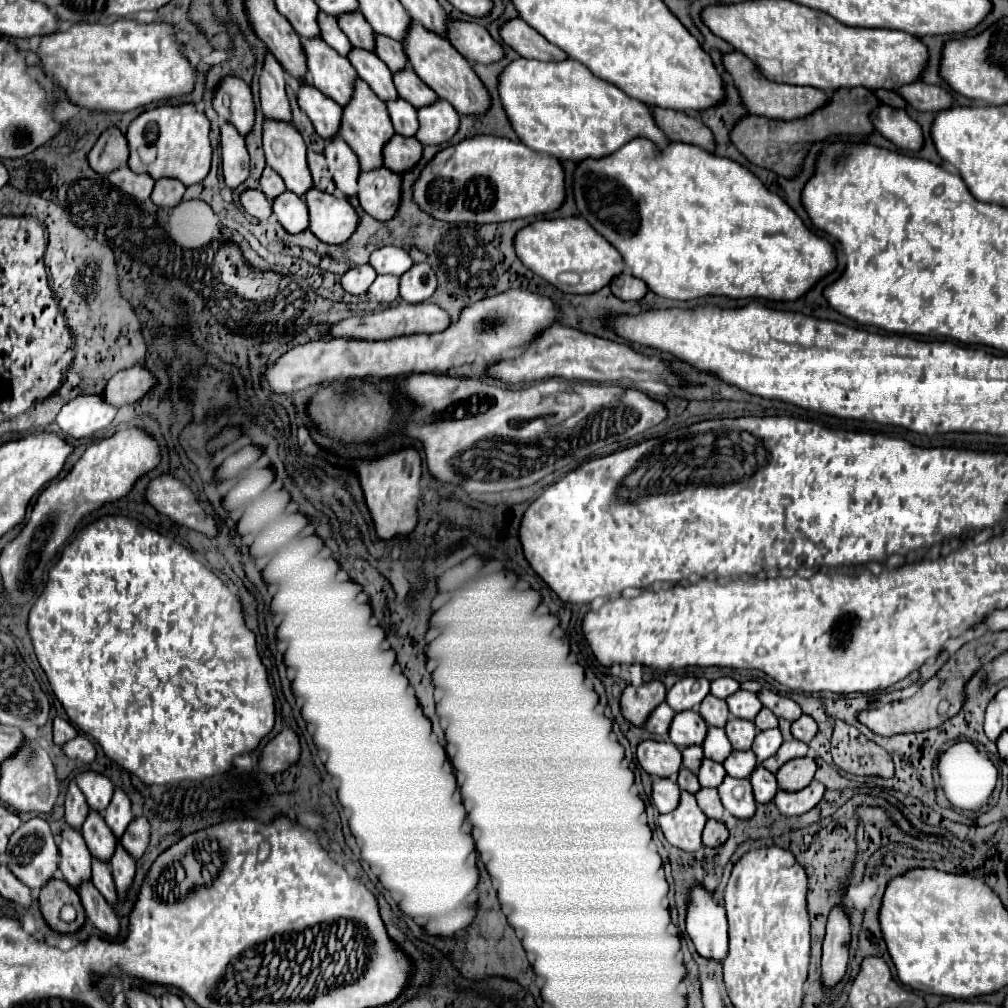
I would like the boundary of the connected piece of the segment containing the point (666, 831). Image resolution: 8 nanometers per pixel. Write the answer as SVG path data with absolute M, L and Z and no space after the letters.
M690 792L680 794L680 804L674 812L660 814L658 824L664 838L686 852L696 852L702 846L702 830L706 824L706 814L696 804Z

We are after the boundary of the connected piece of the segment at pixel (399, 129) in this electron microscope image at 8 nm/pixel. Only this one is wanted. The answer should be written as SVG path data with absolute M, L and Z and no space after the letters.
M398 98L398 100L392 100L390 104L386 104L386 108L388 108L388 114L390 114L396 134L402 134L402 136L416 134L418 118L416 118L416 108L410 102Z

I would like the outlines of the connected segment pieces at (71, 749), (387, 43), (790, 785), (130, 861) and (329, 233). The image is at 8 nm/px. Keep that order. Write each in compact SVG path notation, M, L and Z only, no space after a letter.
M78 734L74 740L66 742L66 744L62 746L62 750L64 750L64 754L66 754L68 758L72 758L72 760L82 760L82 762L92 762L94 756L96 756L96 750L94 750L92 742L90 742L84 734Z
M376 34L374 36L376 40L376 48L374 48L374 54L392 70L392 72L398 72L402 68L408 66L408 58L404 54L404 48L400 42L396 40L390 40L388 36L382 36L382 34Z
M802 756L786 762L776 772L776 780L782 790L796 792L800 788L806 788L812 782L814 772L816 772L816 760L812 756Z
M118 842L118 848L114 850L114 858L110 858L110 868L112 868L118 894L124 896L132 884L132 878L136 872L136 860L126 852L126 848L122 848L120 842Z
M310 188L304 196L310 212L310 230L326 244L346 242L358 226L356 210L340 194L326 194Z

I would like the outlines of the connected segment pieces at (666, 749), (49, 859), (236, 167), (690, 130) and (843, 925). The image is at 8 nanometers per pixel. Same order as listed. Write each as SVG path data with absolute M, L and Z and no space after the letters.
M644 740L638 744L636 758L648 774L660 776L660 778L676 776L680 764L682 764L680 750L672 742Z
M30 818L28 822L24 822L18 832L10 836L8 850L2 856L2 862L34 892L40 890L40 886L44 886L50 878L54 878L58 870L58 846L52 838L48 822L44 818Z
M232 124L220 126L220 148L222 148L222 172L230 188L236 188L248 176L248 150L242 134Z
M650 108L652 116L656 118L660 130L674 142L696 144L708 152L714 152L714 138L708 126L696 116L688 116L680 110L664 110L664 108Z
M834 908L828 918L824 954L822 954L822 980L826 986L836 984L848 964L848 942L850 942L850 924L842 908Z

